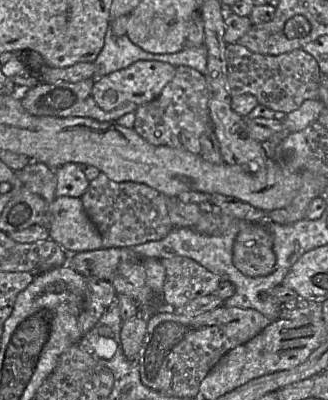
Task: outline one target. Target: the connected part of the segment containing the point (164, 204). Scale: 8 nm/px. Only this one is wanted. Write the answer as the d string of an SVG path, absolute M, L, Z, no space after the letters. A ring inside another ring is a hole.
M104 173L92 181L81 200L83 207L102 237L104 248L132 247L149 241L161 240L174 228L168 214L171 197L136 182L115 182Z

